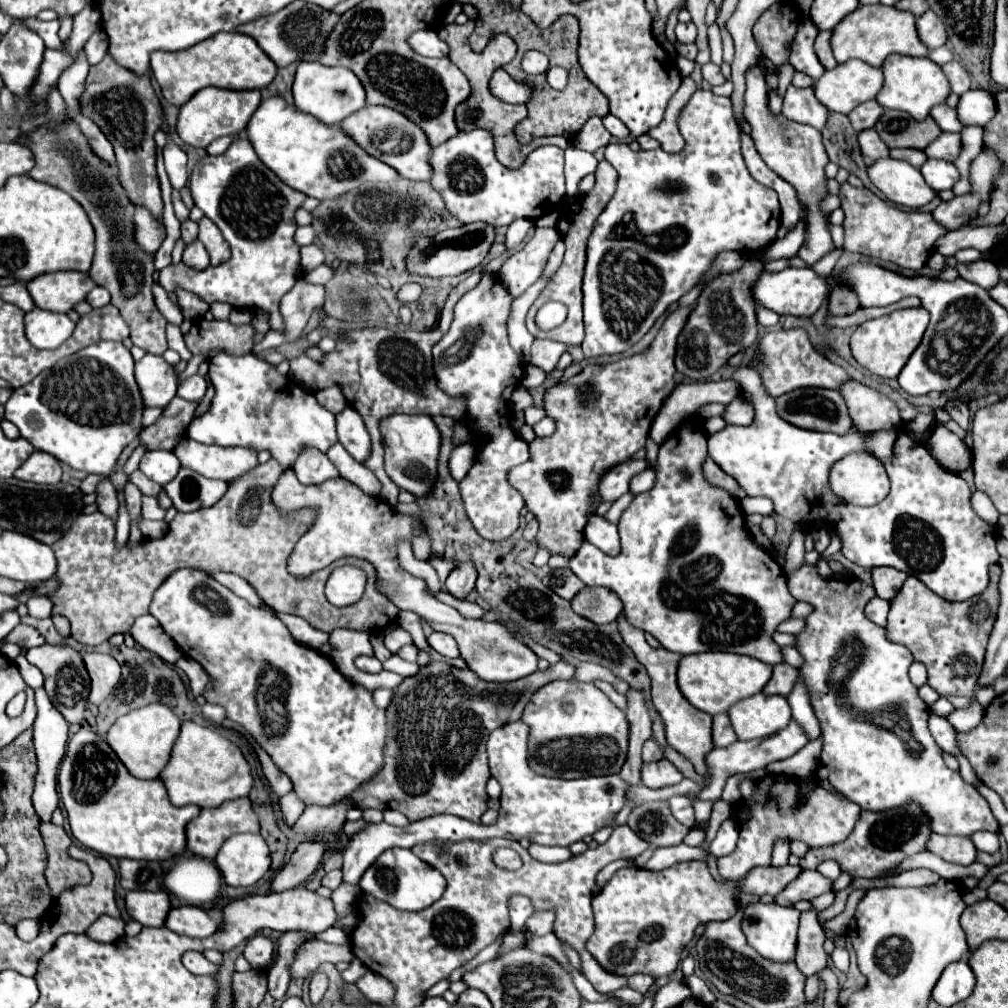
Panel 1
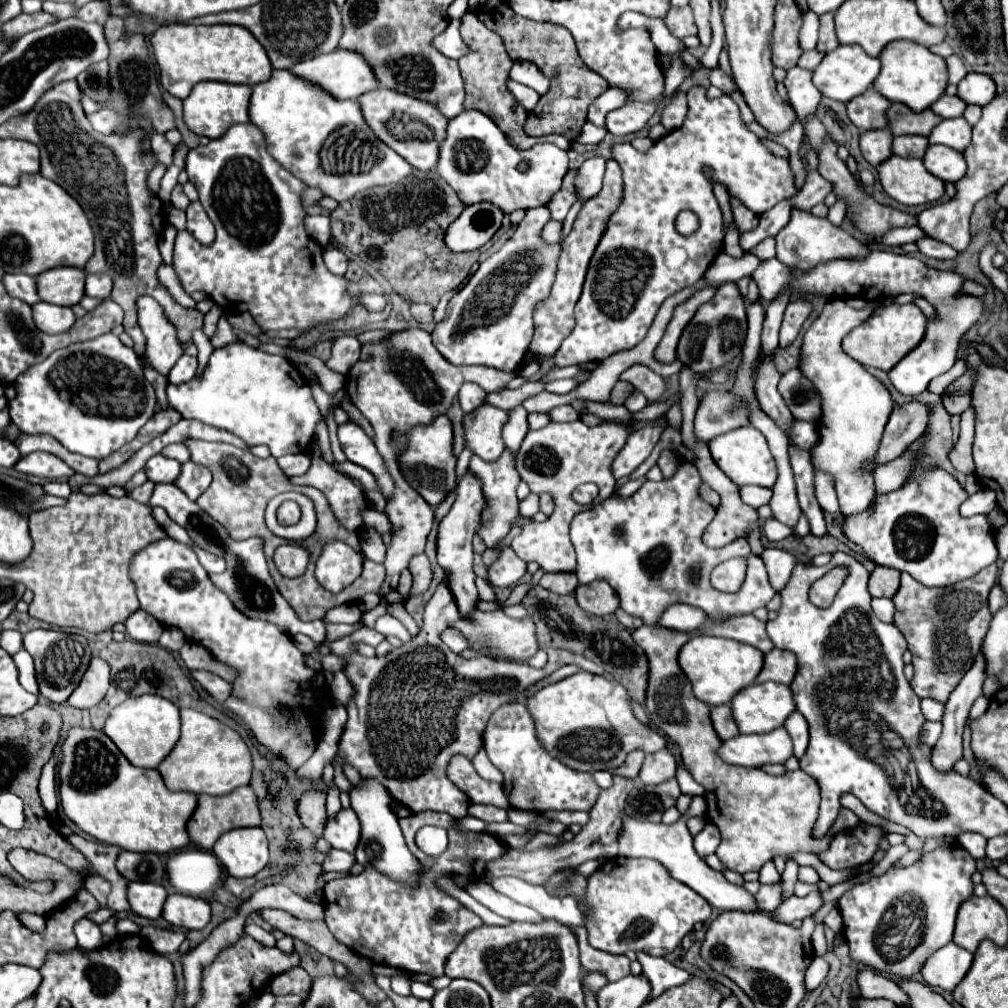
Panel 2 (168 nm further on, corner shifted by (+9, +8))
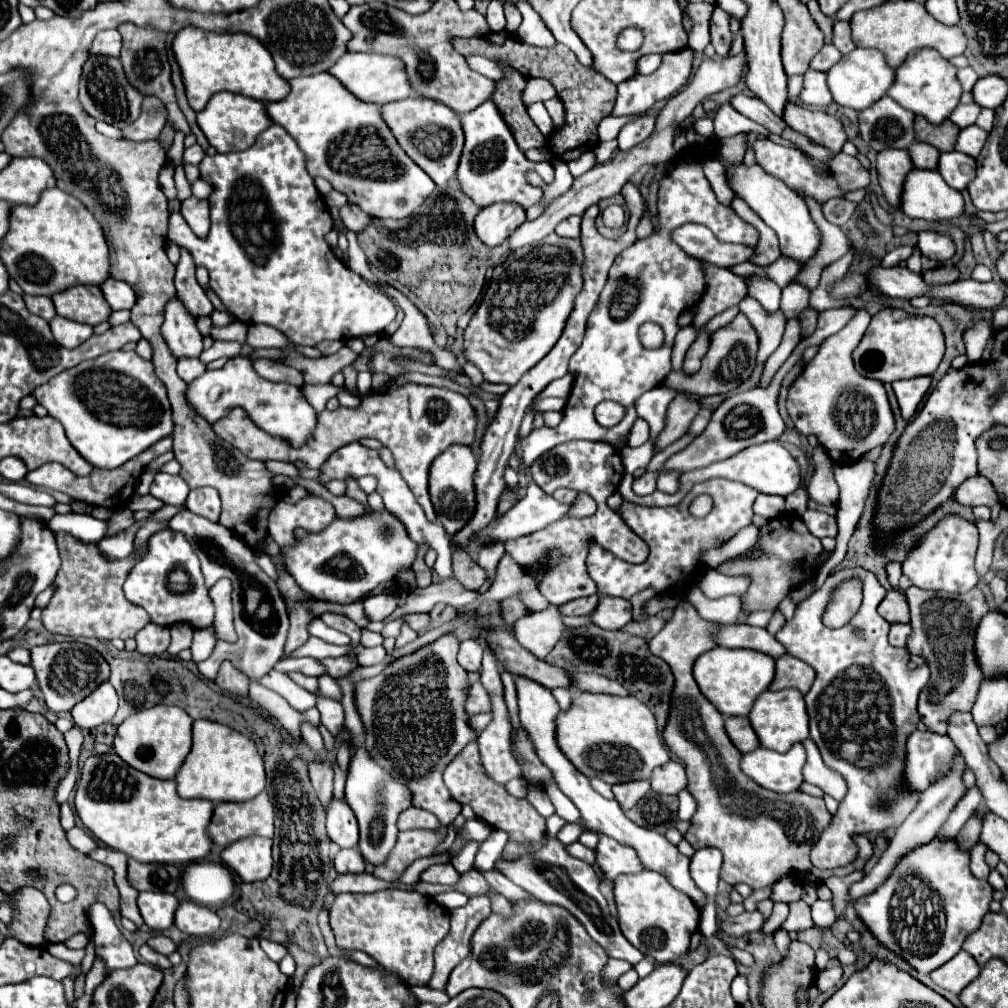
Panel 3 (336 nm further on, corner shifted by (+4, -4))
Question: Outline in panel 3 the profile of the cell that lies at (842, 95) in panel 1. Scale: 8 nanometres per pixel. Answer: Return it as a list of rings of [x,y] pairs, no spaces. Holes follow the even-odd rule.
[[[854,49],[852,53],[844,55],[828,73],[828,87],[832,93],[832,99],[842,105],[856,111],[862,111],[876,103],[894,83],[894,69],[890,69],[884,63],[884,55],[876,49]]]

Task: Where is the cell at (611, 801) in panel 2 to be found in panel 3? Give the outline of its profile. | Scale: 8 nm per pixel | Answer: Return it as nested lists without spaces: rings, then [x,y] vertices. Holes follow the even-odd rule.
[[[478,895],[472,897],[464,907],[456,907],[450,911],[452,927],[450,933],[444,937],[444,941],[438,943],[434,951],[436,971],[432,977],[432,983],[428,983],[434,989],[444,989],[450,971],[470,953],[470,939],[474,931],[478,929],[480,921],[484,921],[490,915],[490,897]]]

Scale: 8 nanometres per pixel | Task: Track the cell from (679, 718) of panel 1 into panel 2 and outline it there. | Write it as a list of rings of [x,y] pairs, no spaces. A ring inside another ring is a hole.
[[[639,627],[633,631],[633,639],[641,649],[645,649],[645,653],[649,657],[651,671],[649,671],[649,687],[647,687],[647,709],[651,713],[651,721],[659,731],[663,731],[669,739],[673,739],[673,743],[677,743],[677,747],[681,749],[681,759],[683,759],[685,767],[689,769],[693,779],[705,787],[703,797],[705,797],[707,805],[706,817],[711,823],[715,823],[721,831],[721,845],[717,847],[717,857],[727,865],[727,869],[743,875],[747,871],[759,871],[763,867],[763,863],[767,863],[769,859],[773,859],[777,855],[789,855],[789,853],[797,853],[797,851],[823,853],[831,845],[833,835],[837,835],[839,831],[855,829],[859,825],[859,819],[853,811],[841,809],[841,817],[835,821],[835,827],[829,831],[829,835],[825,835],[823,839],[813,839],[811,829],[817,821],[819,801],[821,801],[819,785],[815,783],[813,777],[809,777],[801,769],[787,771],[781,777],[773,777],[759,769],[727,765],[725,761],[721,761],[721,757],[717,755],[717,749],[721,747],[721,739],[711,725],[711,717],[709,717],[711,707],[693,695],[691,683],[677,661],[679,649],[691,639],[691,633],[681,633],[681,631],[667,629],[667,627]]]

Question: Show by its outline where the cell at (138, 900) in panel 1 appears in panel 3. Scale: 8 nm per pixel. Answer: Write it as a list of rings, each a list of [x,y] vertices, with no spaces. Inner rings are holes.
[[[140,893],[138,907],[144,923],[154,931],[164,931],[174,923],[174,911],[178,907],[178,899],[168,893]]]

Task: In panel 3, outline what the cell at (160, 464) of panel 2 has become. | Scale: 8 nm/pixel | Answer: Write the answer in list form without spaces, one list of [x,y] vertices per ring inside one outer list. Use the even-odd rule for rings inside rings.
[[[162,471],[156,473],[154,483],[150,487],[150,495],[154,495],[156,499],[162,499],[164,503],[170,503],[170,505],[184,505],[188,491],[190,491],[190,487],[180,475],[168,475]]]

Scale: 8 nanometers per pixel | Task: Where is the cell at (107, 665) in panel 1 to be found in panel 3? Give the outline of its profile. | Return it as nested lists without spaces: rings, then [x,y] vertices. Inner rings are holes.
[[[104,681],[96,691],[92,691],[92,695],[82,699],[72,709],[72,717],[78,727],[94,729],[110,721],[112,715],[116,713],[116,707],[118,707],[118,695],[110,685],[110,681]]]

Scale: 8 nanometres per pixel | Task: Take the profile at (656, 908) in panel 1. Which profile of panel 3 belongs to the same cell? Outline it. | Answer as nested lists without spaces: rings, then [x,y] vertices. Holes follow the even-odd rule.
[[[640,871],[620,875],[614,881],[614,901],[622,935],[644,955],[652,955],[658,963],[674,963],[690,947],[690,937],[700,923],[700,909],[688,895],[676,891],[656,871]]]

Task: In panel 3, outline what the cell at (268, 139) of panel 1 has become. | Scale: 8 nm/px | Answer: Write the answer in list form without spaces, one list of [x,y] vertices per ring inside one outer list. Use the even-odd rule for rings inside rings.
[[[328,73],[290,79],[290,93],[282,101],[266,103],[272,123],[284,127],[306,157],[310,177],[322,177],[372,217],[404,219],[434,191],[434,181],[412,161],[380,117],[380,107],[350,95]]]

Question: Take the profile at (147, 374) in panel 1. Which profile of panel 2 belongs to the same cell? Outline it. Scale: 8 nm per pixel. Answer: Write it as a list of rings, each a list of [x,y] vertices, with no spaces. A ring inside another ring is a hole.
[[[139,297],[137,309],[139,325],[147,337],[145,355],[159,373],[167,375],[175,361],[183,355],[183,345],[177,339],[177,329],[167,319],[163,307],[155,299]]]

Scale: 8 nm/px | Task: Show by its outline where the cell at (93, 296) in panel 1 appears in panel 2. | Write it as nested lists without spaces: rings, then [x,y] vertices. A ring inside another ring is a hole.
[[[89,273],[87,285],[85,285],[85,295],[107,299],[111,295],[111,287],[113,287],[111,277],[107,277],[103,273]]]

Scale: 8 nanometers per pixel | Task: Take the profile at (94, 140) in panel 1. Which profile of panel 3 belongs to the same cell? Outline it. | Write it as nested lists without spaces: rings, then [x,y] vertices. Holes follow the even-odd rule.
[[[144,97],[142,113],[136,123],[122,129],[122,135],[132,141],[158,139],[164,129],[164,105],[158,99]]]

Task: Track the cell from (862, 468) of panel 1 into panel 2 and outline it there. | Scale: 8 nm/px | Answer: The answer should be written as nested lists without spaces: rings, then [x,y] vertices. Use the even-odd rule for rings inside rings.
[[[833,299],[805,331],[801,345],[799,371],[813,383],[815,391],[819,391],[823,403],[823,415],[817,425],[819,443],[811,449],[813,465],[835,477],[839,507],[845,517],[863,513],[873,501],[873,475],[861,473],[859,467],[877,453],[883,429],[893,411],[893,399],[885,385],[841,349],[843,337],[867,321],[875,309],[877,301],[869,301],[863,309],[853,309],[845,301]]]

